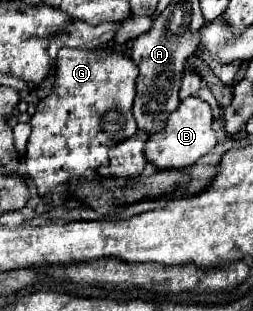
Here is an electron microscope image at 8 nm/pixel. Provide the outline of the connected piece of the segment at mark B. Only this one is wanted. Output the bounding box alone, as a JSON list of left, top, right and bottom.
[144,98,216,168]

